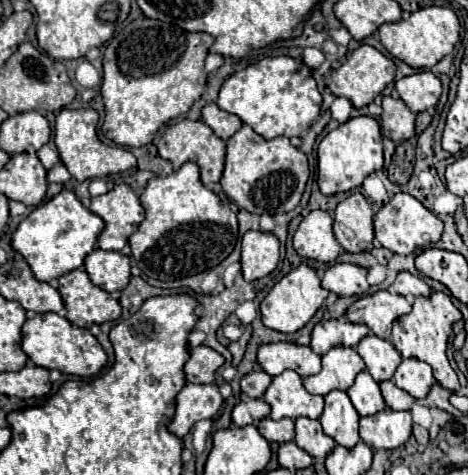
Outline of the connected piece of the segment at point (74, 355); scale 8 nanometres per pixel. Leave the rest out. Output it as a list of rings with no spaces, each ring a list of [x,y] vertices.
[[[55,312],[37,314],[35,318],[23,324],[21,348],[33,364],[47,370],[57,368],[61,374],[71,374],[71,376],[95,376],[107,362],[107,354],[103,352],[101,344],[87,328],[75,328],[67,318]]]

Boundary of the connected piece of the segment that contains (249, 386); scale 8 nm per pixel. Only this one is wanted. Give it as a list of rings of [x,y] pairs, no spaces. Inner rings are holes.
[[[255,368],[241,378],[241,390],[251,398],[261,398],[267,390],[267,384],[271,384],[271,376],[261,368]]]

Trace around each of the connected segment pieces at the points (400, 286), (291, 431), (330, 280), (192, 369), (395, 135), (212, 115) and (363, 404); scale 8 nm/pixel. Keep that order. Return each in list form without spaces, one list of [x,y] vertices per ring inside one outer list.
[[[399,272],[391,286],[391,292],[397,292],[401,296],[429,296],[431,288],[421,276],[415,276],[411,272]]]
[[[263,418],[257,424],[259,432],[263,438],[267,438],[269,442],[291,442],[295,438],[295,422],[291,418],[281,418],[281,420],[273,420],[273,418]]]
[[[337,262],[325,270],[321,286],[337,296],[363,296],[369,290],[367,270],[357,264]]]
[[[201,344],[191,350],[191,356],[183,368],[185,380],[191,384],[211,384],[215,380],[215,370],[223,362],[223,356],[219,356],[213,348]]]
[[[383,96],[381,106],[383,106],[383,114],[381,114],[383,136],[399,144],[415,134],[415,114],[407,108],[407,104],[401,98]]]
[[[207,104],[203,108],[203,118],[201,118],[213,132],[215,136],[219,136],[221,140],[229,140],[239,128],[241,128],[241,120],[235,114],[223,112],[217,104]]]
[[[361,370],[353,382],[353,386],[347,390],[355,410],[361,416],[375,414],[385,408],[385,400],[379,392],[379,384],[373,380],[373,376],[367,370]]]

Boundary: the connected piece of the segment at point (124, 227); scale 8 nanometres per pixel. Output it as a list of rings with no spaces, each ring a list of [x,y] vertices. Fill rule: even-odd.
[[[119,184],[107,194],[91,198],[89,210],[105,222],[105,228],[97,240],[101,250],[121,250],[145,216],[139,198],[127,184]]]

